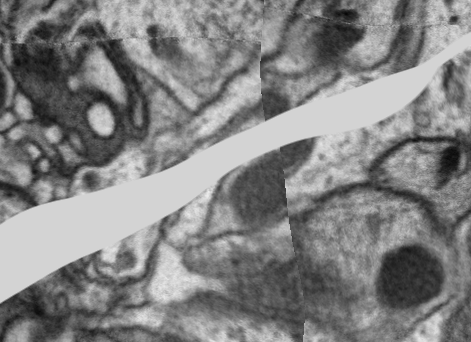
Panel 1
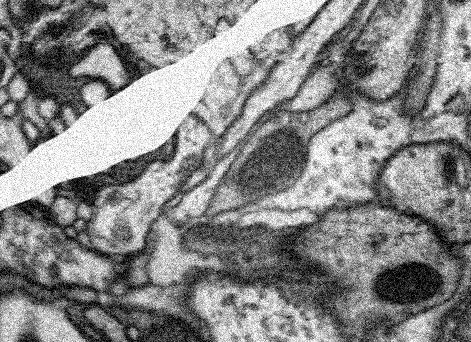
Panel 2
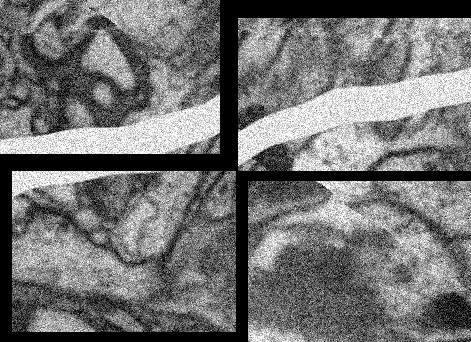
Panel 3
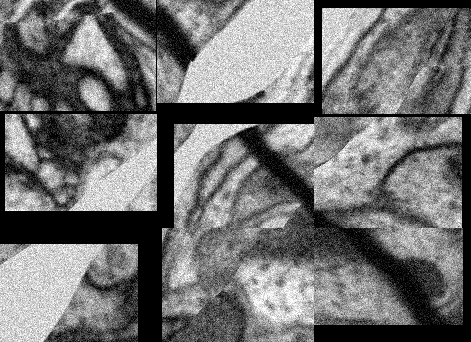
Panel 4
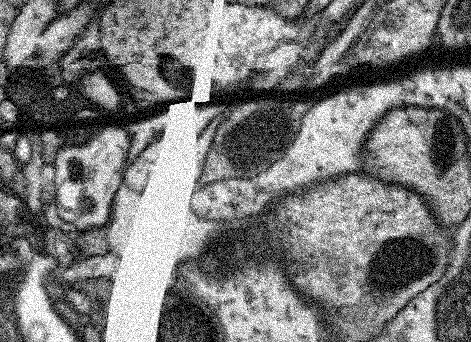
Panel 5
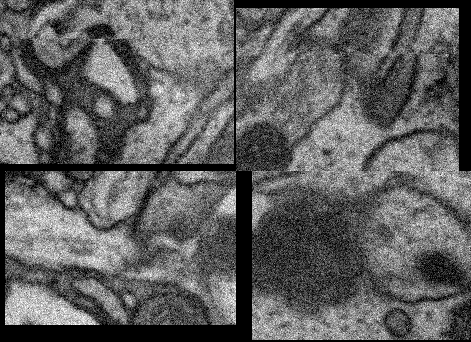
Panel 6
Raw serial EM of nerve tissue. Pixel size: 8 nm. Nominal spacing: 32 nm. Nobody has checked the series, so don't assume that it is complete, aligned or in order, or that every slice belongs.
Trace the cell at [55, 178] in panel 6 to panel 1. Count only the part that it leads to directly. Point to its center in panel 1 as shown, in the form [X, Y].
[42, 189]

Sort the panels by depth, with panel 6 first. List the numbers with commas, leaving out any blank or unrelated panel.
6, 3, 4, 2, 1, 5

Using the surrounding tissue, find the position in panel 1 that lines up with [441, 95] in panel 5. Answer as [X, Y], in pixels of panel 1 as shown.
[453, 130]

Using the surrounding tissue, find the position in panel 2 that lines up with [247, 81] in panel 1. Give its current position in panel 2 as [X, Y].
[266, 93]

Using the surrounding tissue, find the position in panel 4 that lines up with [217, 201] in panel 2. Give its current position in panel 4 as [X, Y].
[238, 209]

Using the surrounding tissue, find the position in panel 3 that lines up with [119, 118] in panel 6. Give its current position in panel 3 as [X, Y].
[118, 104]

